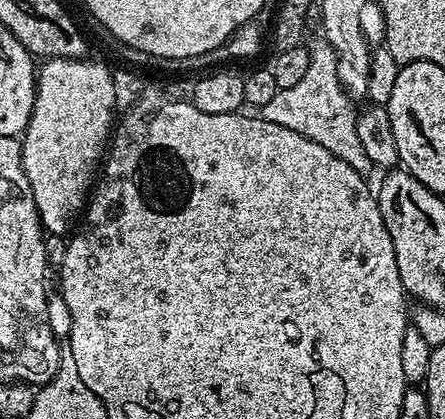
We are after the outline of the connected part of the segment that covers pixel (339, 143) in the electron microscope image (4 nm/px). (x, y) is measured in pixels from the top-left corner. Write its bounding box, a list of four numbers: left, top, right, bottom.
[259,43,375,178]

